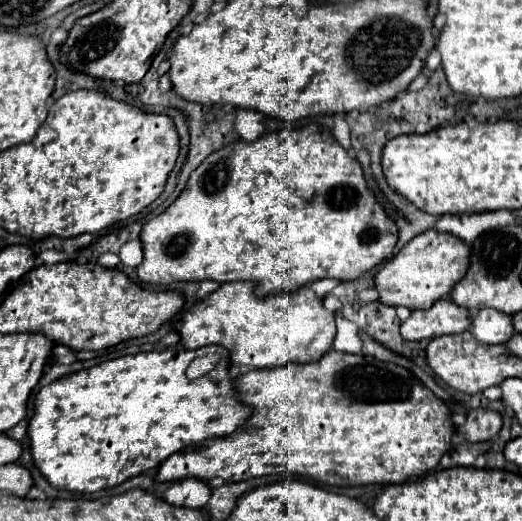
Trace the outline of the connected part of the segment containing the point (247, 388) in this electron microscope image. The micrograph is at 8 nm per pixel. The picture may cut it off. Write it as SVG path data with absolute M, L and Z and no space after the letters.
M336 349L312 363L286 363L276 369L244 373L236 379L236 387L240 401L252 407L248 423L228 437L208 439L196 447L174 453L160 465L156 481L172 483L194 477L202 481L224 479L226 483L236 483L262 475L290 473L338 487L406 483L412 477L422 477L430 469L436 469L442 455L450 453L452 435L456 433L448 405L408 369L374 357L340 353Z

